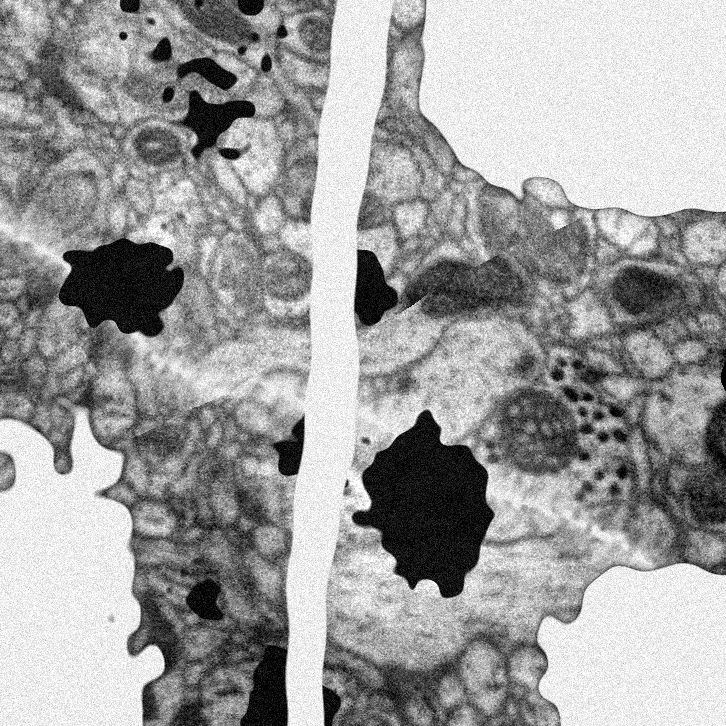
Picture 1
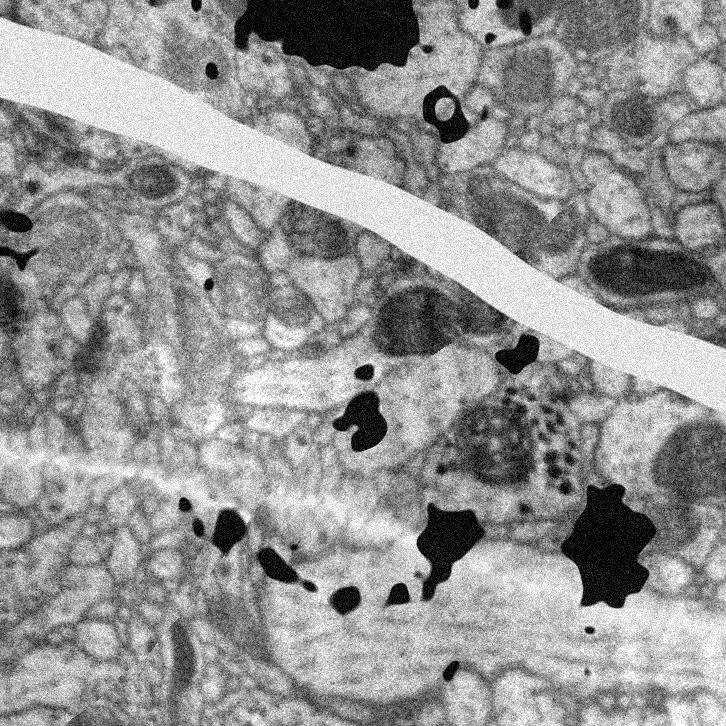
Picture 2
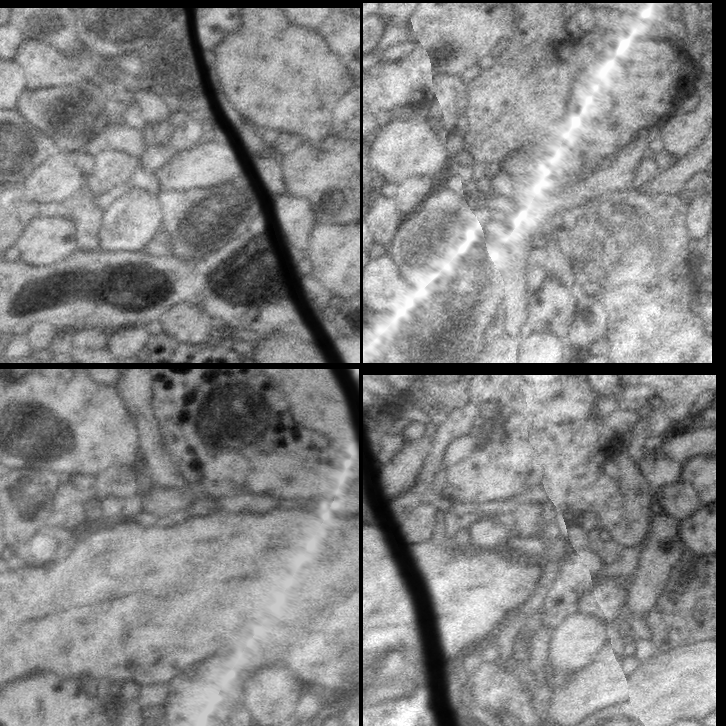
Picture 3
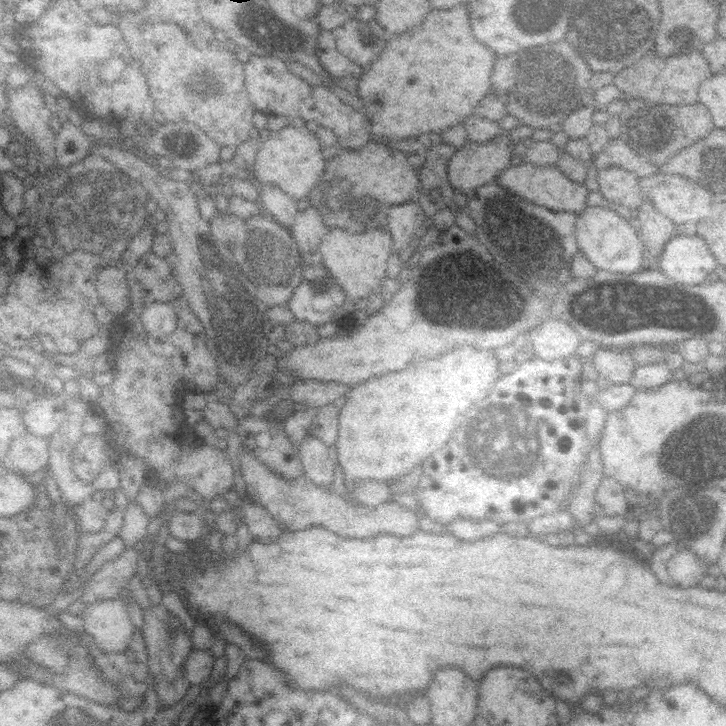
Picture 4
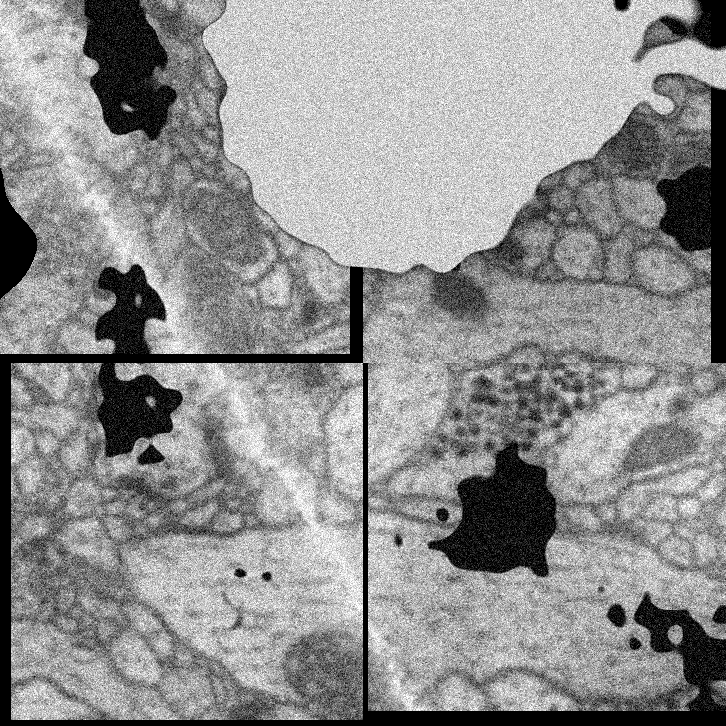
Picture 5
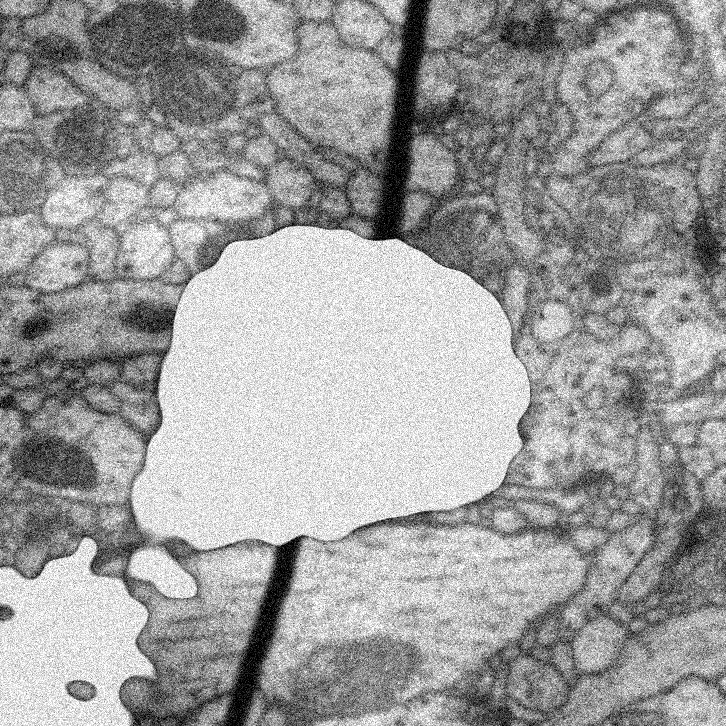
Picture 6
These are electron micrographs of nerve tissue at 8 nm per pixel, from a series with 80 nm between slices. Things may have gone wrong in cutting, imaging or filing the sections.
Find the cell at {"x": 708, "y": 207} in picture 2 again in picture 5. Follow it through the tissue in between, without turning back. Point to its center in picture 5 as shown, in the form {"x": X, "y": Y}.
{"x": 655, "y": 268}

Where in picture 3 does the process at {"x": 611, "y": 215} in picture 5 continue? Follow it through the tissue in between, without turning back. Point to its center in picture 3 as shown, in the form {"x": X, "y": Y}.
{"x": 112, "y": 168}

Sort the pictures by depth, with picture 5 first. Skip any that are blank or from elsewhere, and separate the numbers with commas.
5, 6, 3, 4, 2, 1

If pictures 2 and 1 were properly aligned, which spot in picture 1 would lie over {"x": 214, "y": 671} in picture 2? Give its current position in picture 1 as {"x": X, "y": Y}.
{"x": 196, "y": 641}

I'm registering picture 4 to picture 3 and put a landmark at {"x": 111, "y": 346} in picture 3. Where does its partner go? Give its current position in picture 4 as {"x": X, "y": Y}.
{"x": 622, "y": 368}

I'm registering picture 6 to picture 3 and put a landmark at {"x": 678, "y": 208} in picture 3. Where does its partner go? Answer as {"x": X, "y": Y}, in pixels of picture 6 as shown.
{"x": 682, "y": 176}

